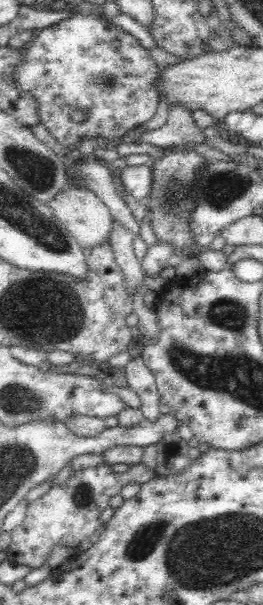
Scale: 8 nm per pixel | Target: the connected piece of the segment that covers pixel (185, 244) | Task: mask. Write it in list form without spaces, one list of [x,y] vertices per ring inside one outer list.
[[[119,141],[115,146],[119,155],[127,158],[132,154],[148,154],[156,158],[154,166],[151,166],[154,172],[151,196],[152,199],[147,206],[152,210],[149,217],[151,226],[160,242],[169,242],[175,248],[174,262],[190,253],[198,252],[200,249],[192,241],[192,235],[188,233],[188,218],[191,211],[194,210],[194,202],[186,200],[186,186],[193,185],[193,180],[197,178],[199,171],[203,168],[206,160],[192,150],[178,150],[178,152],[163,152],[160,147],[153,144],[142,142]]]

